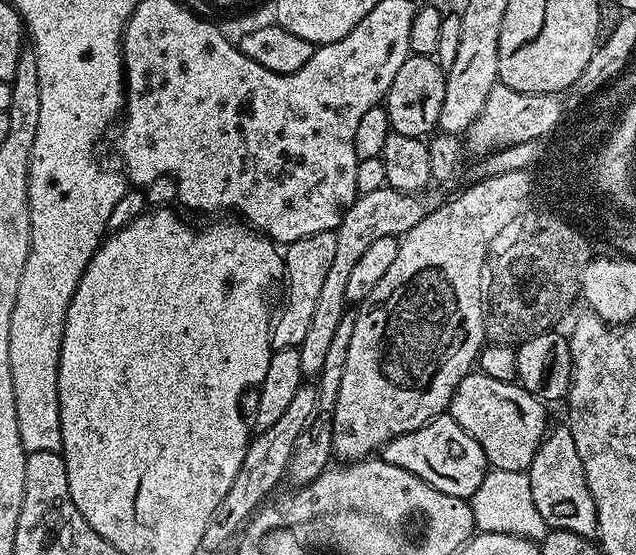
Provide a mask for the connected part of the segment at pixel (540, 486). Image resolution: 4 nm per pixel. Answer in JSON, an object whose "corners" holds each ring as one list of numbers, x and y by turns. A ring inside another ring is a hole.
{"corners":[[551,426,547,430,542,444,532,457,528,474,532,485,532,501,536,501,536,510,540,512,540,517,544,517,547,528,587,537,597,536,596,501,592,501,592,493,584,477,584,465,580,461,580,453,576,453,576,441,572,441,569,426]]}

